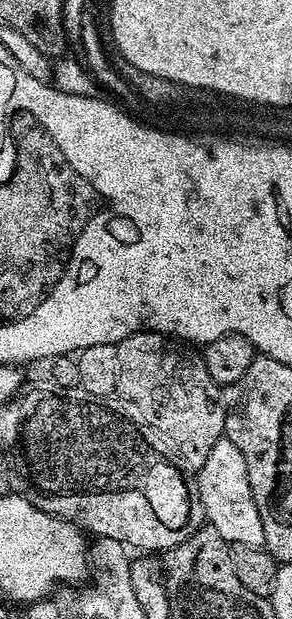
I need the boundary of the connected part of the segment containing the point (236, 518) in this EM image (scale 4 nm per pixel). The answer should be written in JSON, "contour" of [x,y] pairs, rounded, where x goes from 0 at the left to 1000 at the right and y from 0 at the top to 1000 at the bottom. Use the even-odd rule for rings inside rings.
{"contour":[[[767,709],[760,712],[747,712],[743,717],[729,722],[729,729],[716,735],[716,742],[695,753],[688,754],[688,764],[695,764],[695,772],[682,777],[682,803],[675,796],[675,809],[682,814],[682,809],[688,814],[695,814],[695,829],[702,834],[709,834],[705,847],[719,850],[726,855],[740,855],[743,859],[753,861],[753,864],[771,869],[781,877],[788,877],[795,882],[815,884],[822,880],[849,880],[853,884],[866,884],[870,887],[901,887],[901,853],[894,851],[894,832],[880,826],[880,813],[866,806],[866,793],[853,787],[853,767],[846,766],[846,756],[839,754],[839,742],[825,735],[825,729],[812,729],[812,722],[805,717],[788,712],[784,709]]]}

